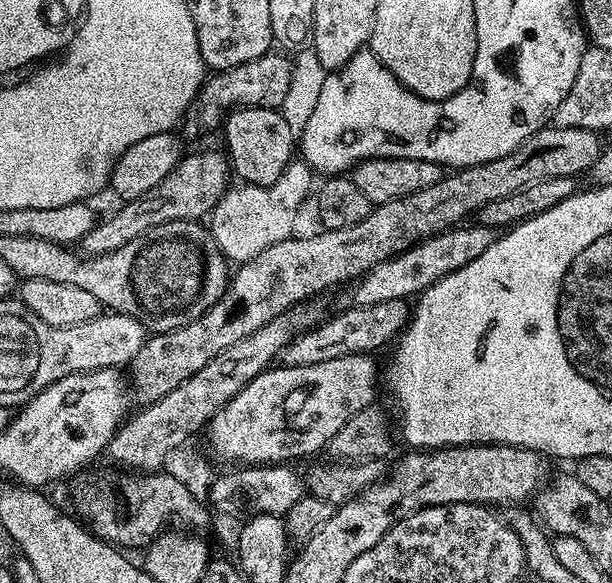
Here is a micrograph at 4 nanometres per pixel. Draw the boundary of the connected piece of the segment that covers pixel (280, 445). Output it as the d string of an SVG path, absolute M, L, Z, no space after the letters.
M358 353L357 355L341 355L341 359L329 359L325 363L313 363L310 367L272 367L264 369L261 375L257 375L257 379L250 381L241 391L237 391L237 395L233 395L233 399L229 399L229 403L225 403L225 407L221 411L217 411L217 415L213 415L209 424L206 426L205 434L209 437L209 443L213 446L214 451L223 461L239 461L235 463L250 463L252 466L266 466L268 463L291 463L294 457L311 457L314 453L323 453L326 450L327 442L333 439L333 435L337 435L337 431L349 422L351 416L363 408L369 408L376 404L375 397L375 360L376 358L370 353Z

